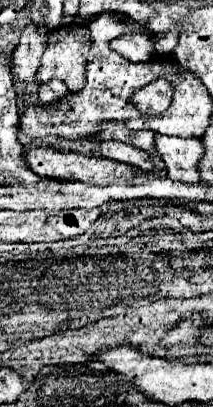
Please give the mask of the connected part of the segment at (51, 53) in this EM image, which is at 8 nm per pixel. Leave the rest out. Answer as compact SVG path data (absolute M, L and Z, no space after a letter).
M69 24L53 30L47 36L47 50L41 56L41 66L35 74L37 84L53 78L65 82L69 92L79 92L85 86L85 62L91 38L85 24Z

